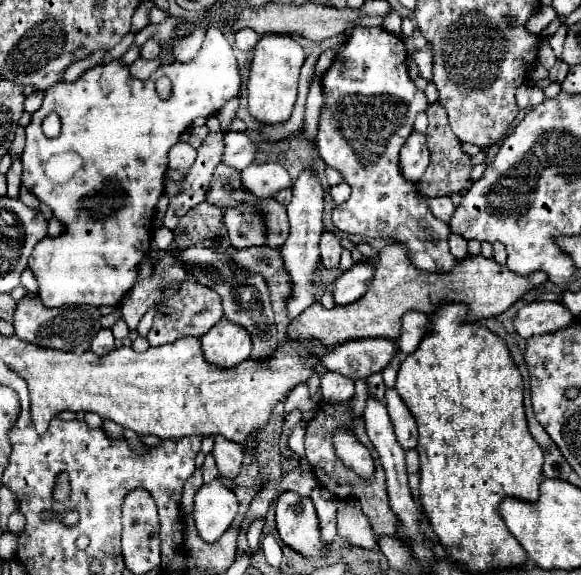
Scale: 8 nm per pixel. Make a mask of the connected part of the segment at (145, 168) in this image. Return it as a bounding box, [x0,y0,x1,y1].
[20,28,240,308]

